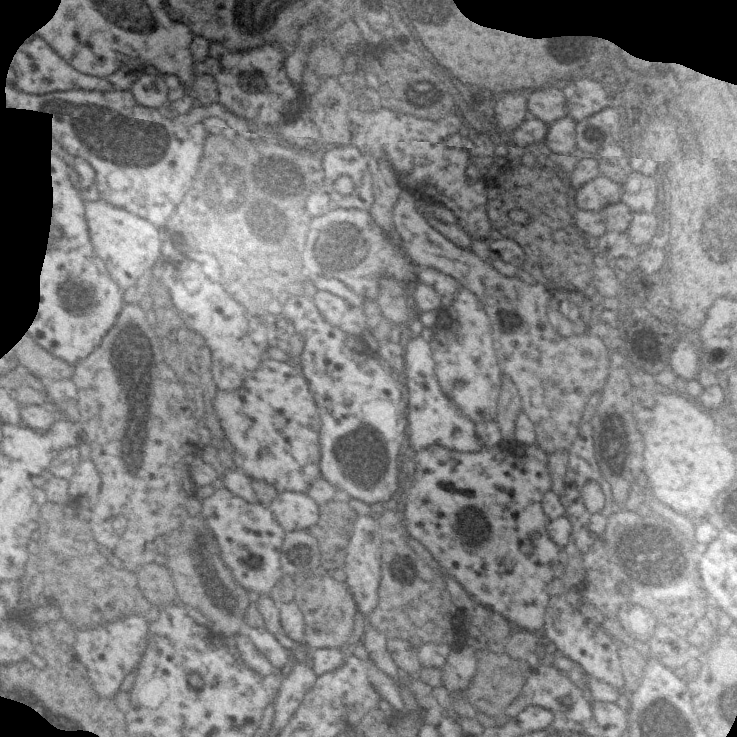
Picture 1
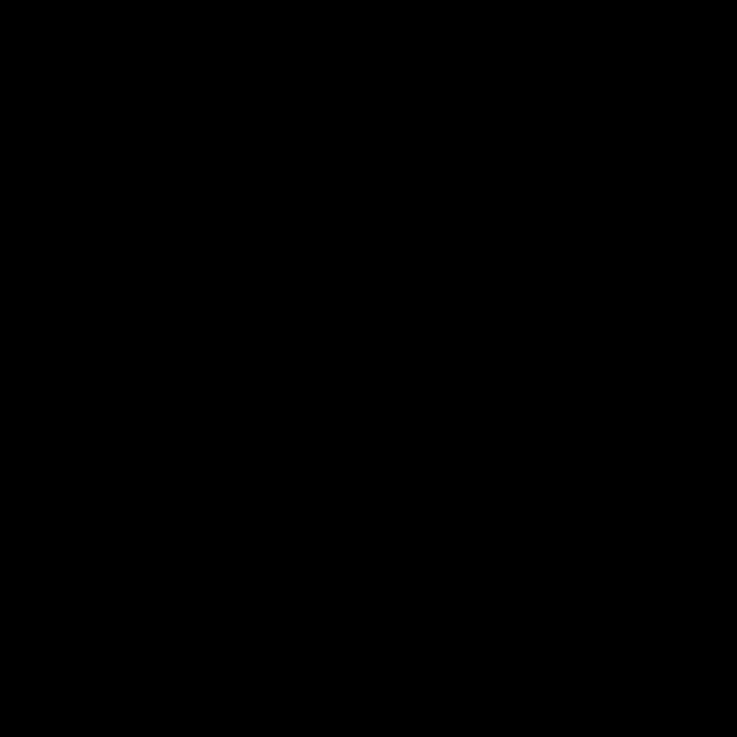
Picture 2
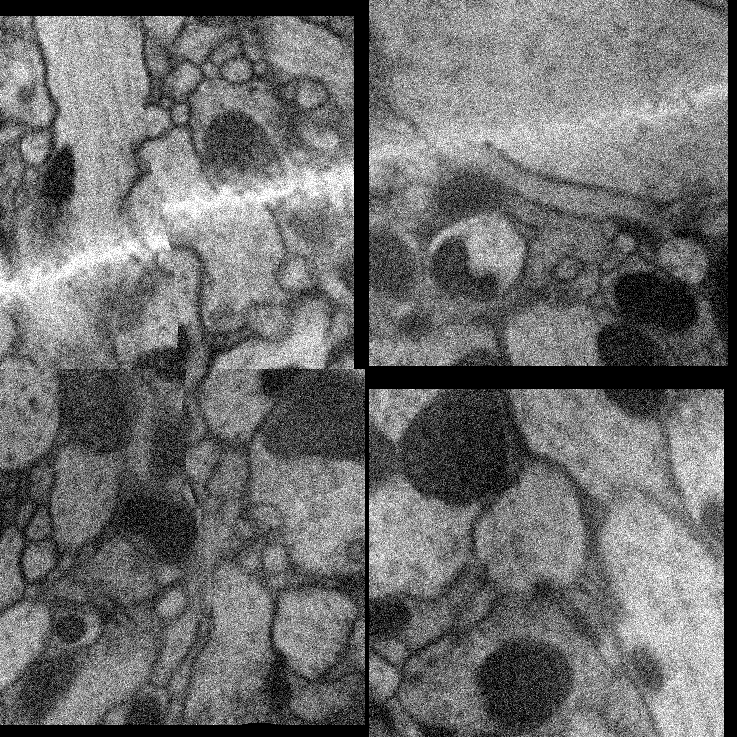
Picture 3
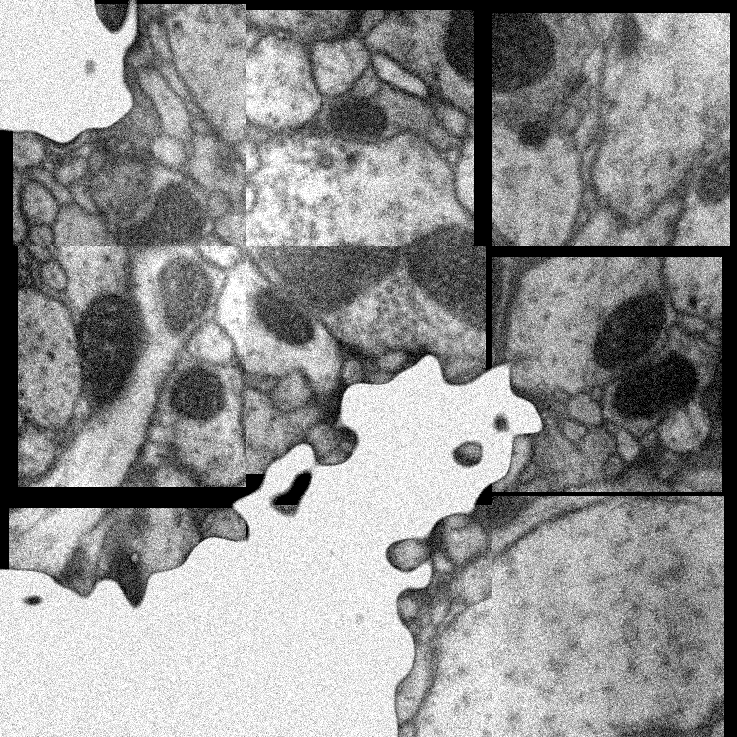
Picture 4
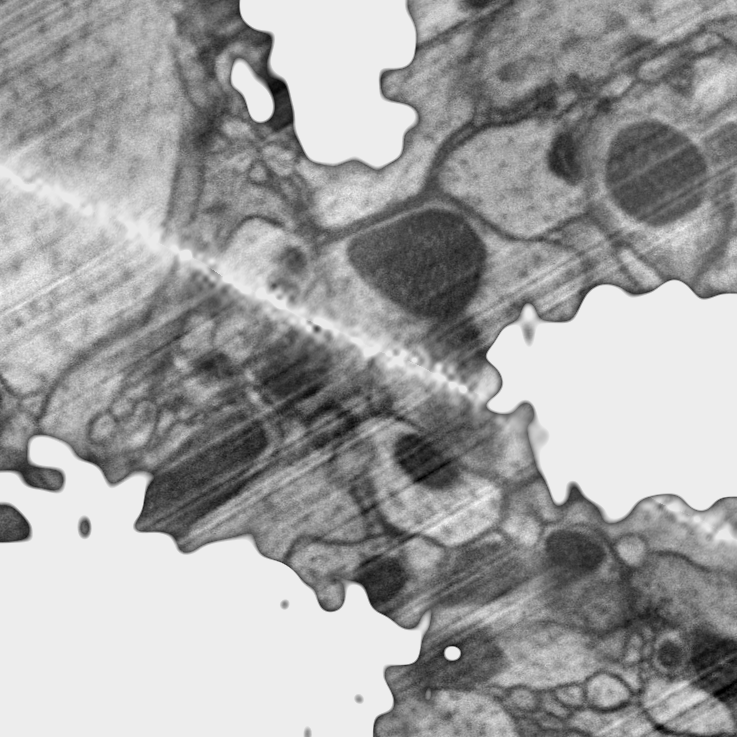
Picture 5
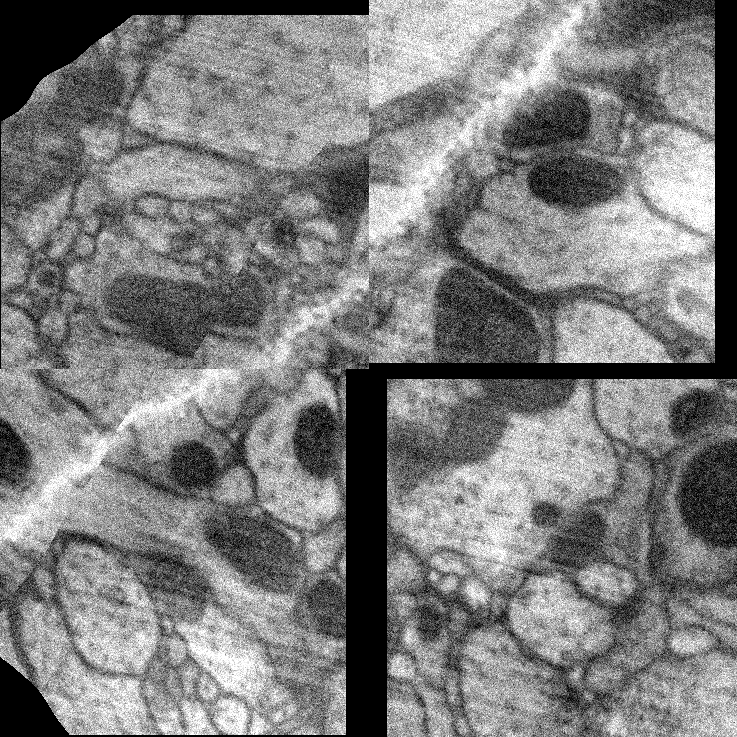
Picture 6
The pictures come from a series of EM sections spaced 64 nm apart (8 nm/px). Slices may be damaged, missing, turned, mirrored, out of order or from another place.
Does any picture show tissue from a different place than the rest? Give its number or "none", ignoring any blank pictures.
1

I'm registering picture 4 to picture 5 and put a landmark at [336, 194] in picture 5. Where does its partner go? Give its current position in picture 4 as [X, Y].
[538, 357]

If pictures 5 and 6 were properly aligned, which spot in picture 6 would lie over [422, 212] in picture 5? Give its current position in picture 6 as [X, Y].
[522, 308]

